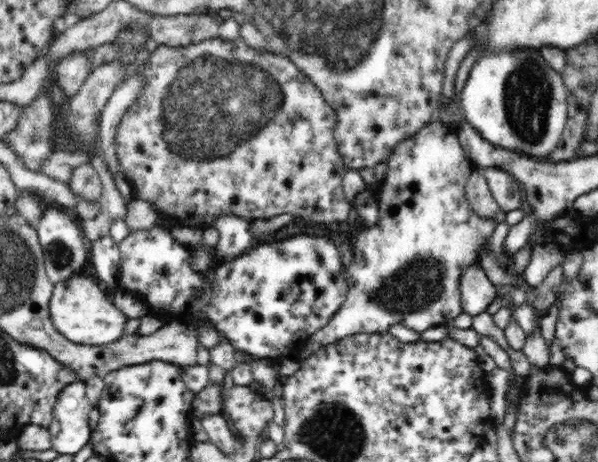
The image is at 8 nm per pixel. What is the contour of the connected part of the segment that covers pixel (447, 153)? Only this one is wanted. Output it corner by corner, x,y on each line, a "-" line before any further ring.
441,122
428,123
419,133
413,134
406,141
402,141
391,153
391,156
386,161
387,172
384,174
383,180
379,183
376,191
376,205
379,210
379,220
372,226
367,226
361,230
355,240
354,249
352,252
352,261
346,270
347,280
347,297
343,300
343,305
339,306
339,310
335,312
334,317
327,322
327,326
323,326
318,332
315,332
307,344
304,346
304,351
300,354
300,359
305,359
309,354
315,354
323,346
331,345
333,342
341,340
341,338
351,337
354,333
387,333
390,326
401,325
405,328
410,328
421,334
428,328
442,325
452,325
454,318
463,312
461,302
460,276
469,265
479,265
480,257
483,250
492,251
490,246
491,236
495,232
498,225
493,219
481,218
475,214
469,205
466,197
466,182
469,175
474,170
467,155
464,153
461,144
459,143
455,127
445,126

